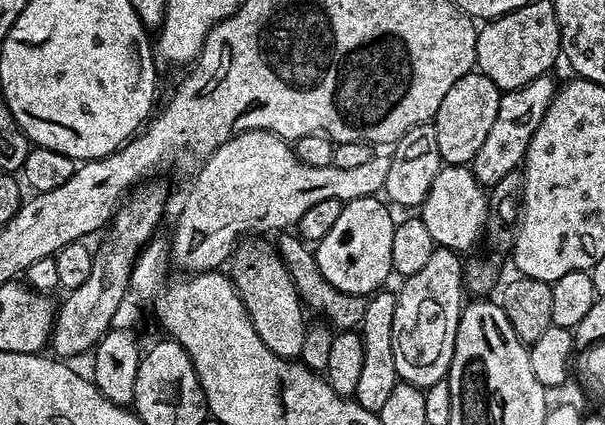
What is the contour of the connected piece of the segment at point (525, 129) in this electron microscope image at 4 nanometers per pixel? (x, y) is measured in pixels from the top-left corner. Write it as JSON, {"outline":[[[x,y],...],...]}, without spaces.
{"outline":[[[544,74],[528,81],[528,85],[520,89],[502,92],[496,121],[488,132],[484,145],[480,145],[480,153],[476,153],[472,164],[476,181],[481,183],[483,188],[495,187],[497,182],[503,180],[508,173],[519,170],[523,166],[526,150],[532,141],[532,133],[536,133],[540,121],[544,121],[544,113],[548,113],[548,107],[554,100],[556,83],[550,78],[549,74]]]}

